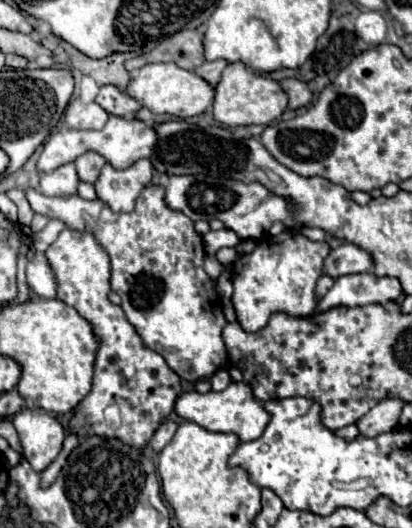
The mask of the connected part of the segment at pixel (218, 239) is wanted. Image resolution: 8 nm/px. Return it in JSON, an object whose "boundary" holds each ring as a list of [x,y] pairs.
{"boundary":[[[223,228],[223,230],[217,230],[217,232],[213,232],[213,230],[207,232],[203,236],[203,244],[205,244],[205,252],[207,254],[215,254],[219,248],[237,246],[239,238],[237,238],[237,234],[233,234],[233,230]]]}

